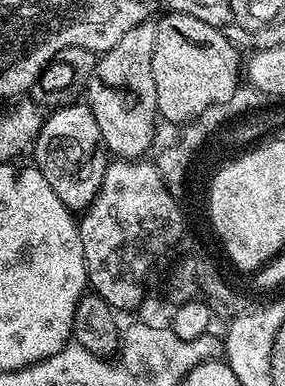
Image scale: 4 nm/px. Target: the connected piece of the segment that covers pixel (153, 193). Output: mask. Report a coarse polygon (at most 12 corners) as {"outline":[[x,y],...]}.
{"outline":[[114,158],[78,220],[89,287],[125,314],[179,247],[146,158]]}

